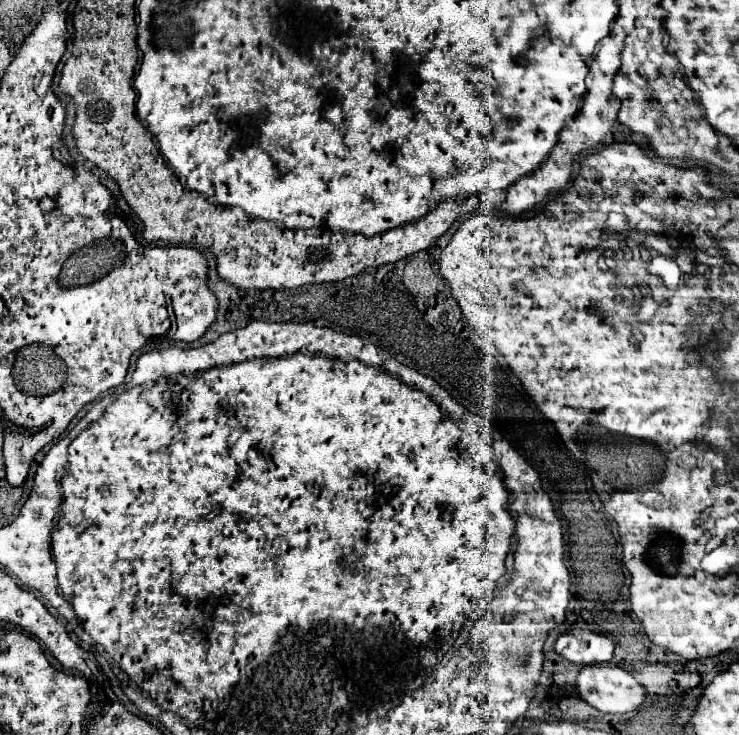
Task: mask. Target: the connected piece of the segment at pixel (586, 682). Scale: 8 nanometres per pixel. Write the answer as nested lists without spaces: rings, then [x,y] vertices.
[[[583,667],[577,677],[577,691],[601,713],[629,713],[647,699],[645,687],[621,667]]]

